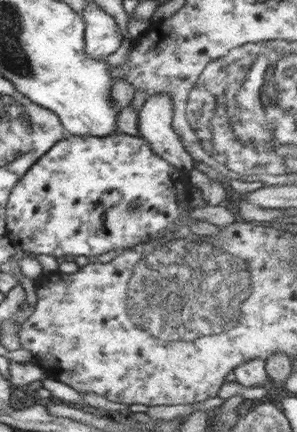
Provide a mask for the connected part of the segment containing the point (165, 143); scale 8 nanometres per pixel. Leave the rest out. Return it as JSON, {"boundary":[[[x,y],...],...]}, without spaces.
{"boundary":[[[159,92],[154,96],[150,96],[142,105],[139,112],[138,132],[139,136],[147,142],[151,151],[154,152],[156,156],[167,160],[172,166],[178,169],[194,169],[195,160],[188,154],[180,137],[173,129],[173,102],[169,94]]]}

